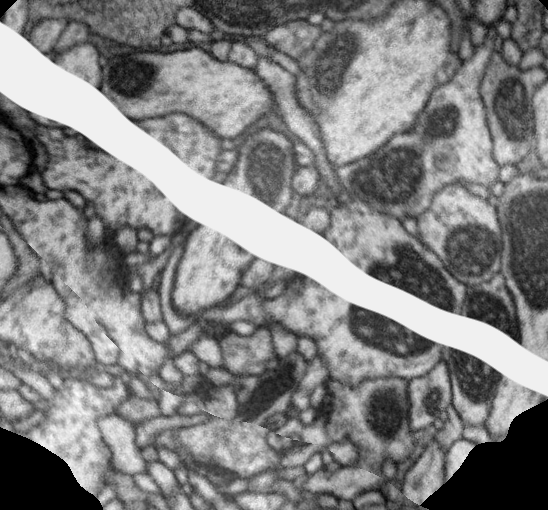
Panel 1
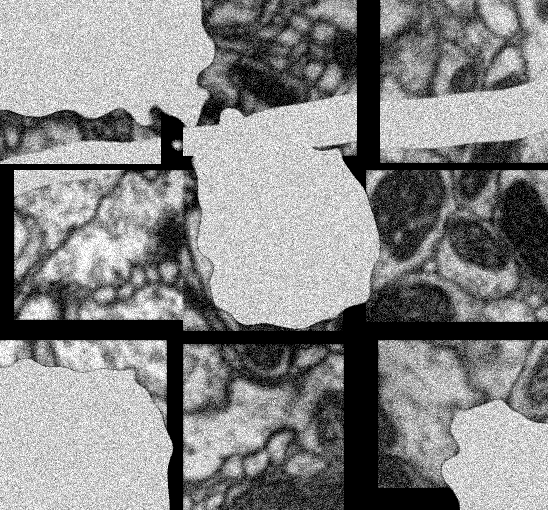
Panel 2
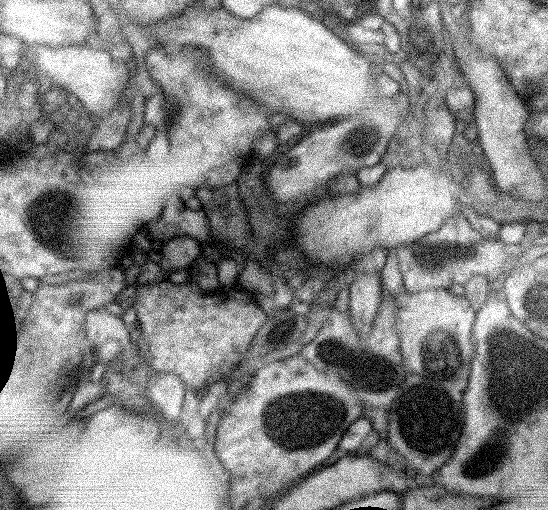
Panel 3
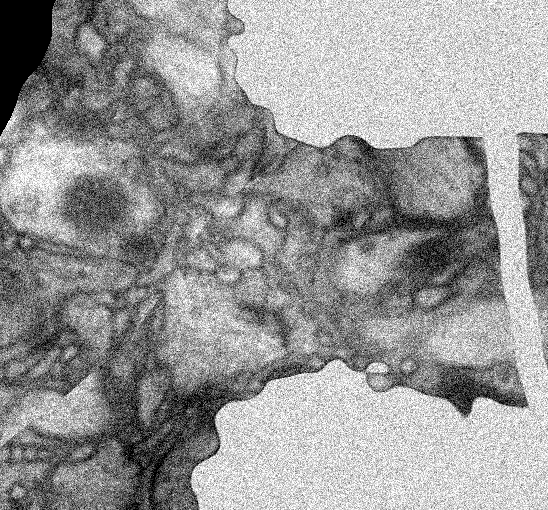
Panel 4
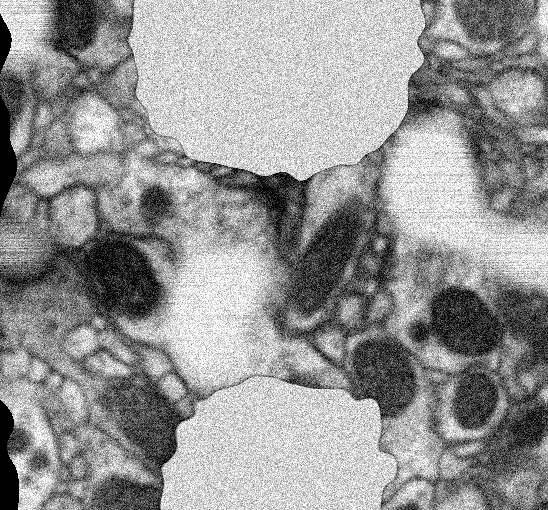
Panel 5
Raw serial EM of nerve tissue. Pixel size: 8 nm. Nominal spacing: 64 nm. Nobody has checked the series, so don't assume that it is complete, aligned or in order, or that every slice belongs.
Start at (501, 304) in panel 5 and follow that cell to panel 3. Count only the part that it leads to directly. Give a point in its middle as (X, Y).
(351, 442)

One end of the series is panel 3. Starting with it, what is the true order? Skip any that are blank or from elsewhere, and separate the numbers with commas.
3, 4, 1, 2, 5

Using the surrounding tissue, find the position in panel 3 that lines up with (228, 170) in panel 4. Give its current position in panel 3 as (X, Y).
(147, 139)

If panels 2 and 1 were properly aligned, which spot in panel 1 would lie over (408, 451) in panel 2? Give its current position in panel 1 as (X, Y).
(378, 20)

